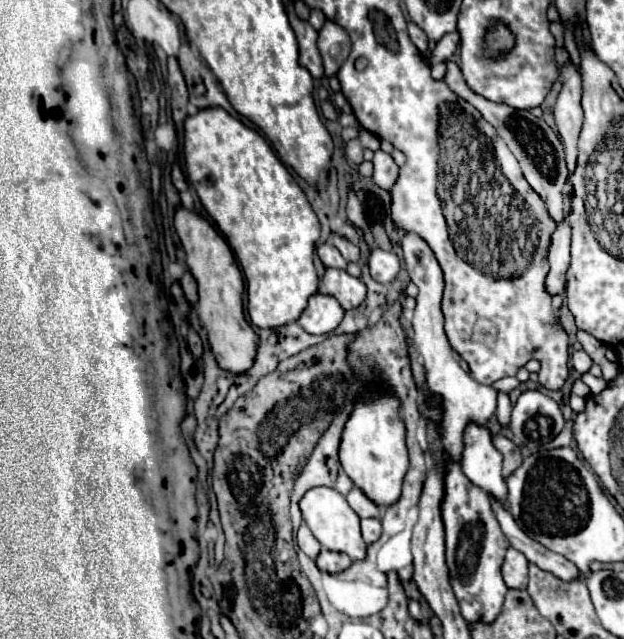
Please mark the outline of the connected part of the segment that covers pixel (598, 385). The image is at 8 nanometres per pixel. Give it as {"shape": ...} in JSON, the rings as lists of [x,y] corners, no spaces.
{"shape":[[[583,373],[581,375],[581,381],[597,395],[597,393],[601,393],[605,387],[607,387],[607,381],[605,379],[597,379],[597,377],[593,377],[591,373]]]}

